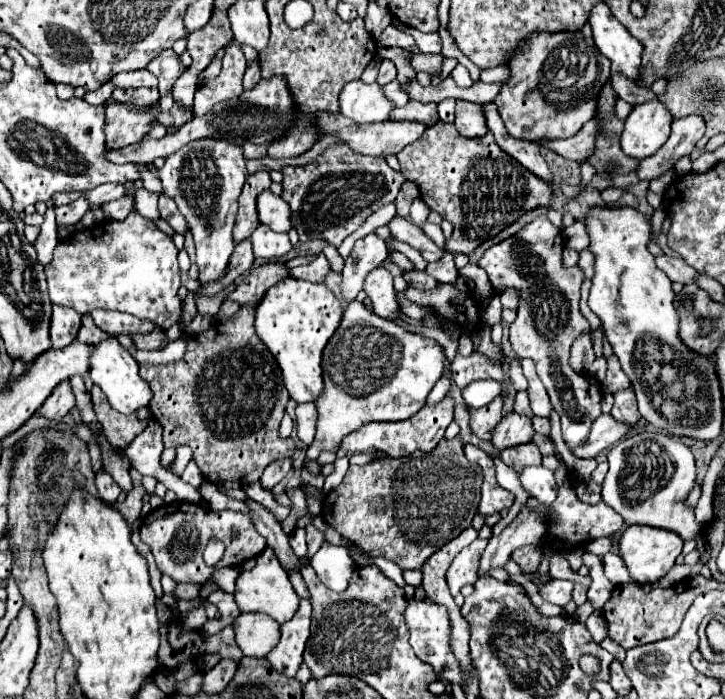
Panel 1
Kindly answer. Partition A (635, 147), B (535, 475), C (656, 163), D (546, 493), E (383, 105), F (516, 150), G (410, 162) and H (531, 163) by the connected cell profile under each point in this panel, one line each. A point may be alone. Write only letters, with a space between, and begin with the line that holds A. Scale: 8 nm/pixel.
A
B D
C
E
F H
G

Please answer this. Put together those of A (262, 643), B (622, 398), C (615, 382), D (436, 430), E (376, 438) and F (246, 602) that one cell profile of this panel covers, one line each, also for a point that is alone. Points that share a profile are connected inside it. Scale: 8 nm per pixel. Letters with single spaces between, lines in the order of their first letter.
A
B
C
D E
F

